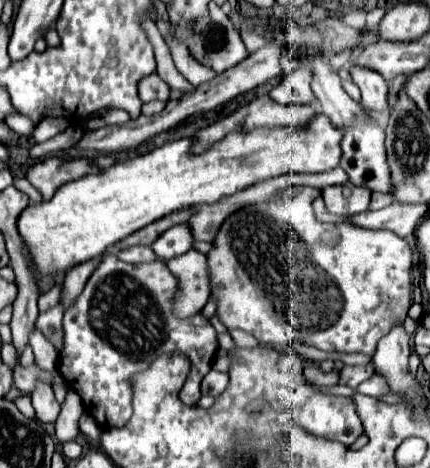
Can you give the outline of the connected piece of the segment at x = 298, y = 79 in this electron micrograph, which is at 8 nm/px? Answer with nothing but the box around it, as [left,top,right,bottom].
[269,66,317,106]

